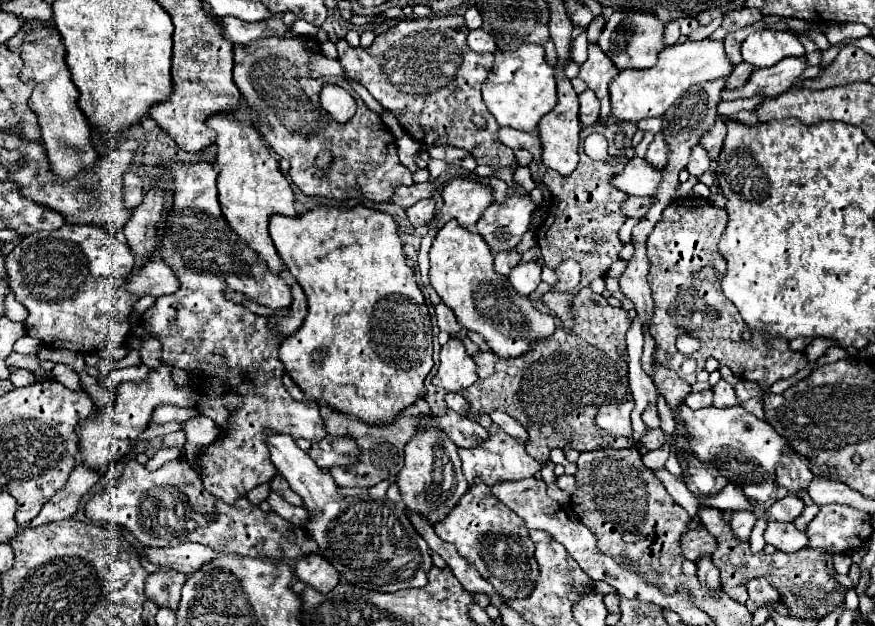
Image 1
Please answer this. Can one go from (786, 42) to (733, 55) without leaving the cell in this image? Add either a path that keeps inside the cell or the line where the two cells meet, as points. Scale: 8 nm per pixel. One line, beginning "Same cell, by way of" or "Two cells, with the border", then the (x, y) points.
Two cells, with the border (743, 60), (741, 54), (741, 44), (744, 43), (744, 41), (748, 38), (748, 35), (751, 35), (754, 31), (763, 29)

